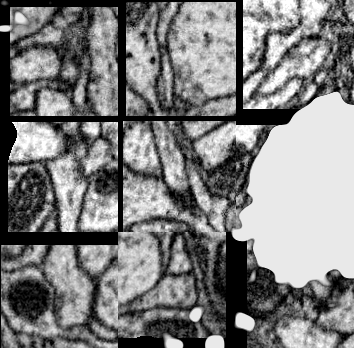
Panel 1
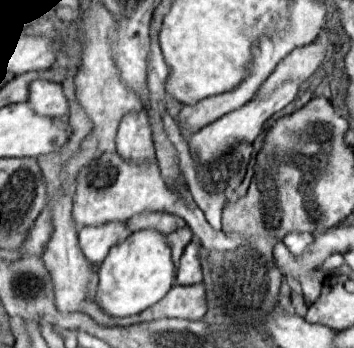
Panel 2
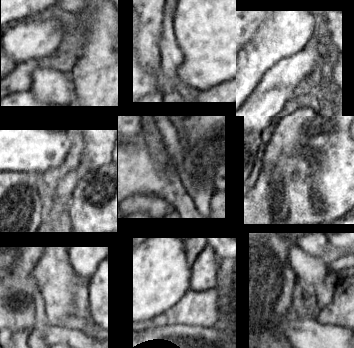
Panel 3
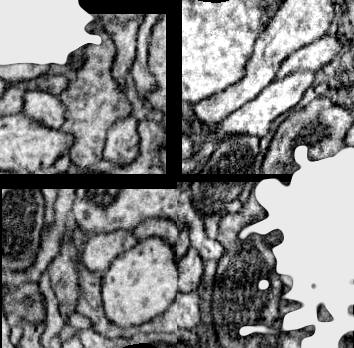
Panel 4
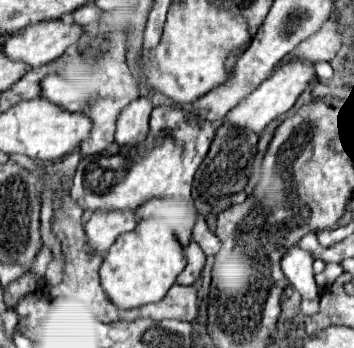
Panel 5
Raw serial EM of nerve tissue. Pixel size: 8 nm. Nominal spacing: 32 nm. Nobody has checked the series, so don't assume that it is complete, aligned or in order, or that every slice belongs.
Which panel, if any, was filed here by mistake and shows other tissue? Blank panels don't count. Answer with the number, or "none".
none

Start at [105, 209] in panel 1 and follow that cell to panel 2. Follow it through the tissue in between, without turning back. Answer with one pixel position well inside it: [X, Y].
[108, 189]

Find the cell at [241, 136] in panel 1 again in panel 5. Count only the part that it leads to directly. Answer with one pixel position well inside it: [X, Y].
[278, 93]

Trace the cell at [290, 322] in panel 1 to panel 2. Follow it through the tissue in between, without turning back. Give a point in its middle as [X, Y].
[312, 343]

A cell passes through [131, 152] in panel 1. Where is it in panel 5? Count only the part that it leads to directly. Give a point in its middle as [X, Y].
[132, 127]

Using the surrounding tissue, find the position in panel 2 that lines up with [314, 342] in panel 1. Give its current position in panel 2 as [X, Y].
[303, 339]

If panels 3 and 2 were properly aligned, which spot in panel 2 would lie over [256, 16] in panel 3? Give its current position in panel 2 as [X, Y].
[269, 6]

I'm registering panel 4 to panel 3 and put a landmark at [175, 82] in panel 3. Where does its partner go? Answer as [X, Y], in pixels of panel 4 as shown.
[149, 109]

